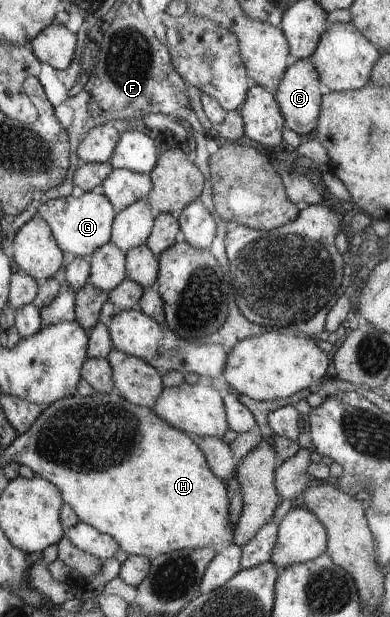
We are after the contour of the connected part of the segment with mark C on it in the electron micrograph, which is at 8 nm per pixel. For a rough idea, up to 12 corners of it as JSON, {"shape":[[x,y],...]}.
{"shape":[[308,59],[286,68],[276,95],[285,128],[315,132],[321,101]]}

